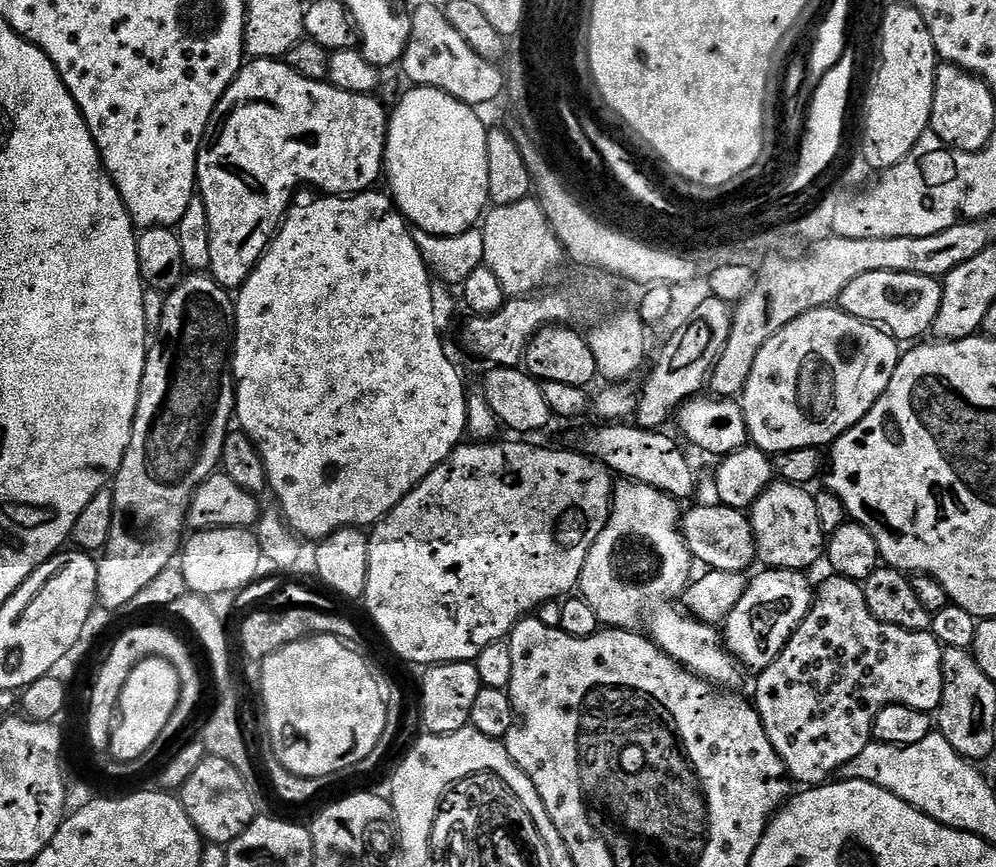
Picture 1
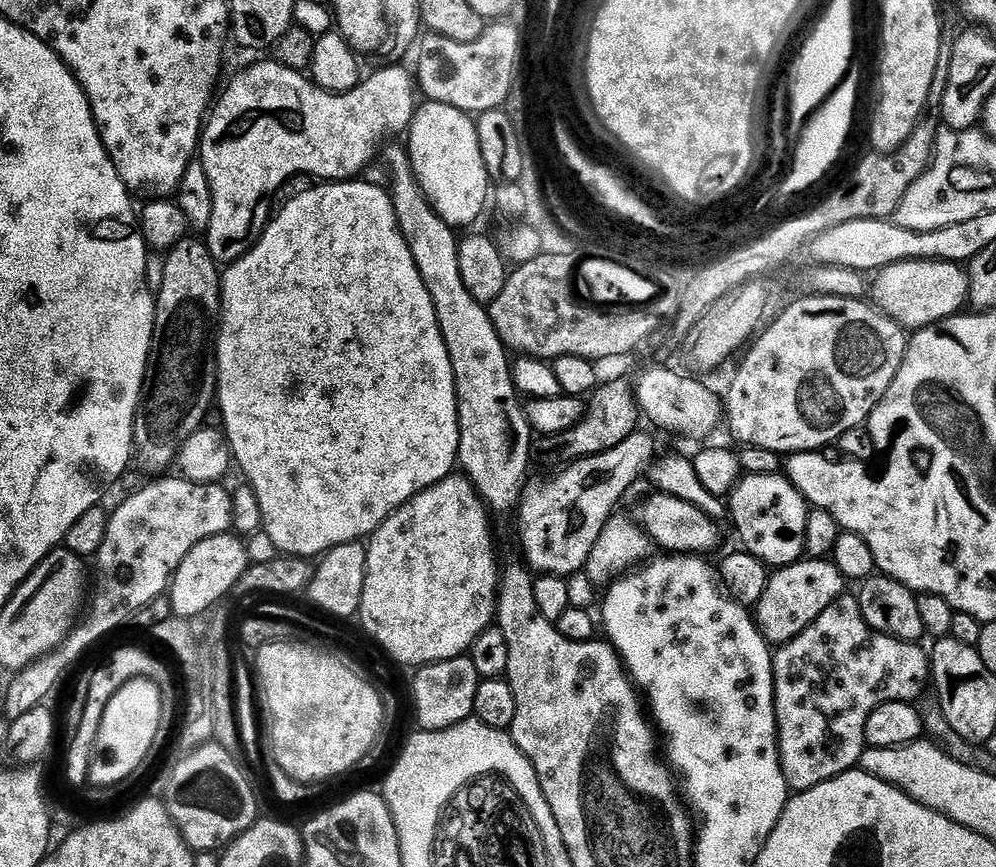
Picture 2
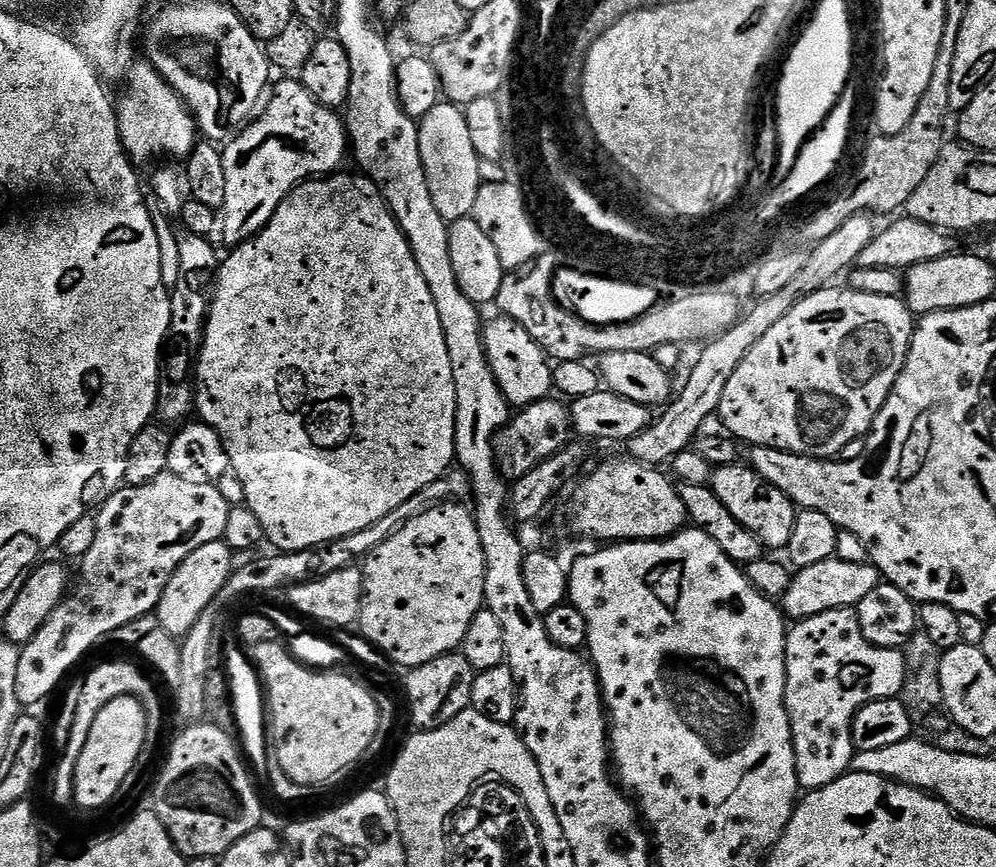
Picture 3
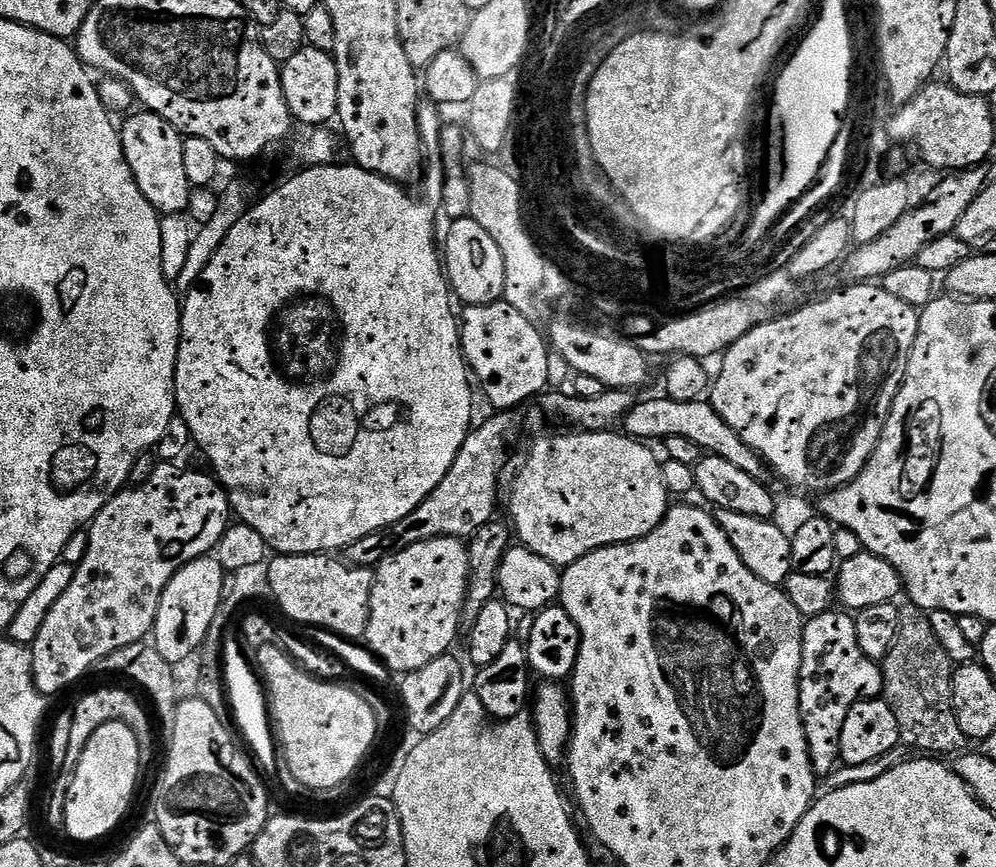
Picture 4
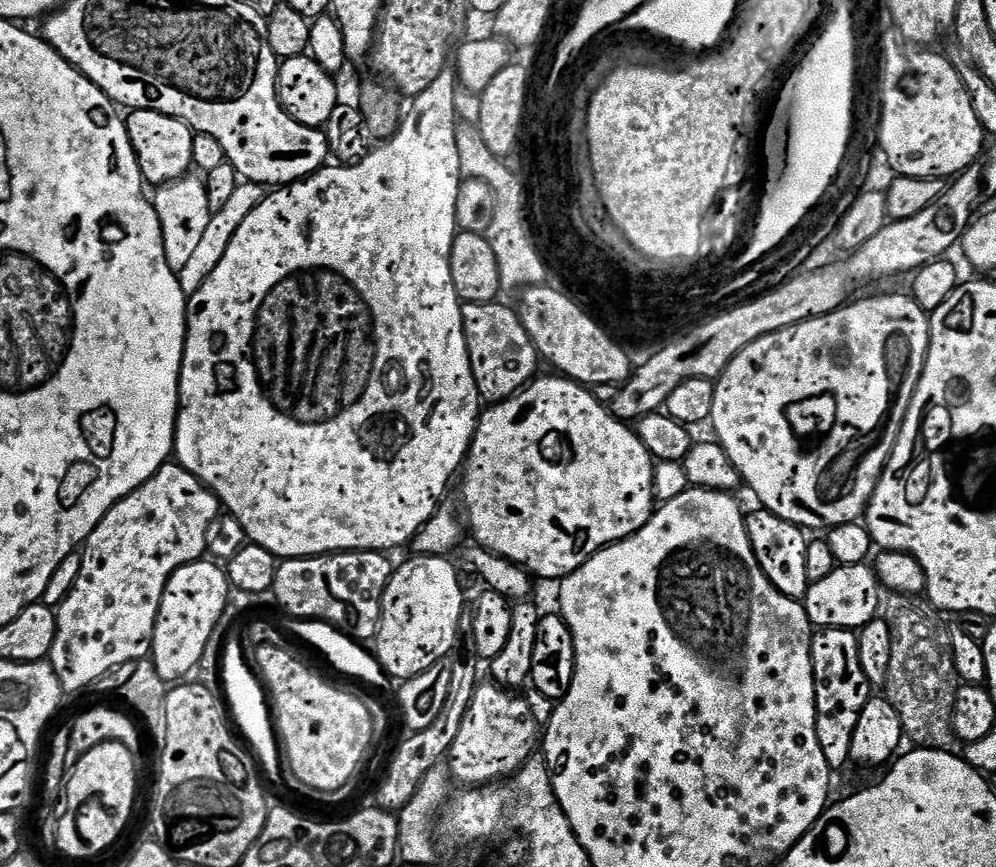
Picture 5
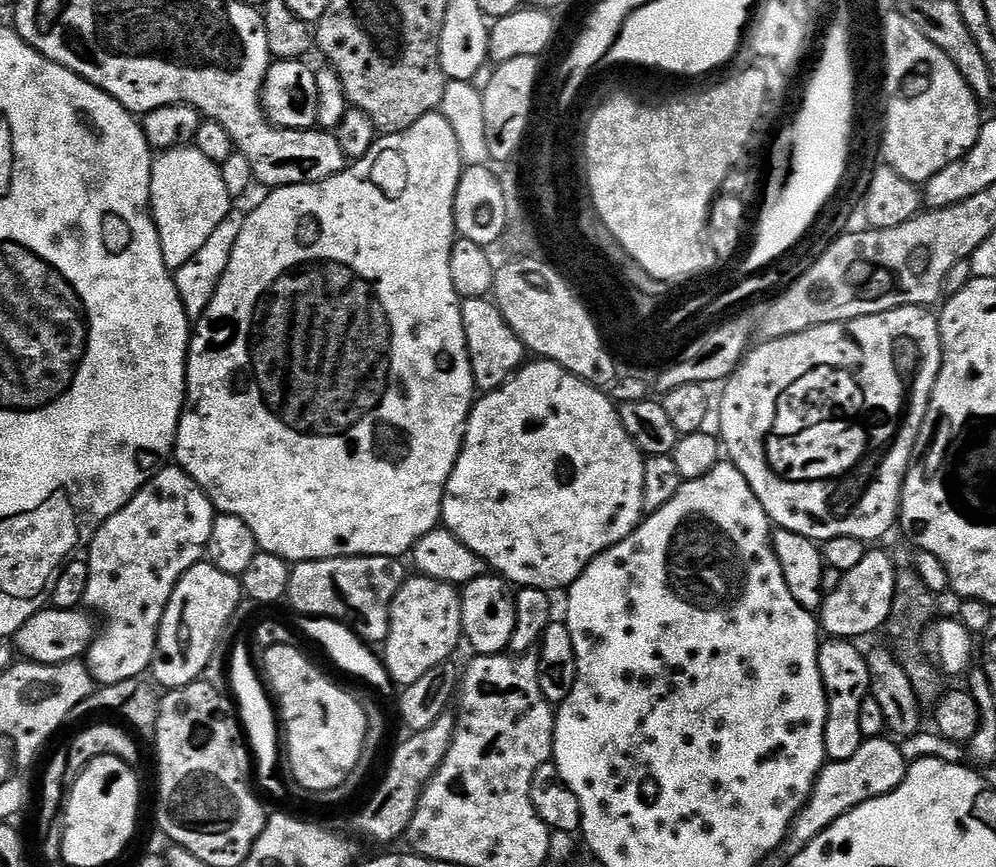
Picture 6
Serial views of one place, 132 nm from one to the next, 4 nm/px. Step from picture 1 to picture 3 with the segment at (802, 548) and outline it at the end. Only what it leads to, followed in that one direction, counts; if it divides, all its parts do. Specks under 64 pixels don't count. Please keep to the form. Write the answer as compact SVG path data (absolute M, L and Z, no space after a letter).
M724 466L719 469L714 483L710 488L716 496L725 504L726 510L746 530L752 532L760 539L763 547L787 549L795 540L795 528L798 508L793 504L782 490L778 490L773 484L767 484L763 478L751 467Z

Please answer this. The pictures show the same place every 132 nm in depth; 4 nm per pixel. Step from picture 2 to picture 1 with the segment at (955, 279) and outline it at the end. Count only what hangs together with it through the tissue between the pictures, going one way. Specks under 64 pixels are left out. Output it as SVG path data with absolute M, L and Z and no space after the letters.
M866 273L854 278L842 290L838 306L854 318L891 332L897 341L916 342L931 333L934 318L938 318L938 306L942 306L942 284L937 277L922 274Z

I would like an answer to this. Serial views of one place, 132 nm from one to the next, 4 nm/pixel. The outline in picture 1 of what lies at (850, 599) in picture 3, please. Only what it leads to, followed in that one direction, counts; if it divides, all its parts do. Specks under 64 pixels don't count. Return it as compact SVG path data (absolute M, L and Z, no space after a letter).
M790 568L760 571L764 572L748 580L748 588L742 594L741 601L722 625L724 647L752 674L765 672L778 654L782 654L794 630L798 630L812 608L814 599L814 584L804 577L807 575L803 571Z

